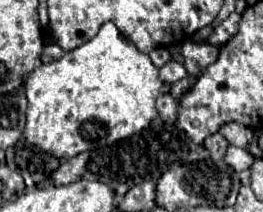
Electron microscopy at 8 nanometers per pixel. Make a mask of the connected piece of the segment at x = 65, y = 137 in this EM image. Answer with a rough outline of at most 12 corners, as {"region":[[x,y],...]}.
{"region":[[105,23],[27,75],[27,143],[59,159],[157,117],[149,55]]}

